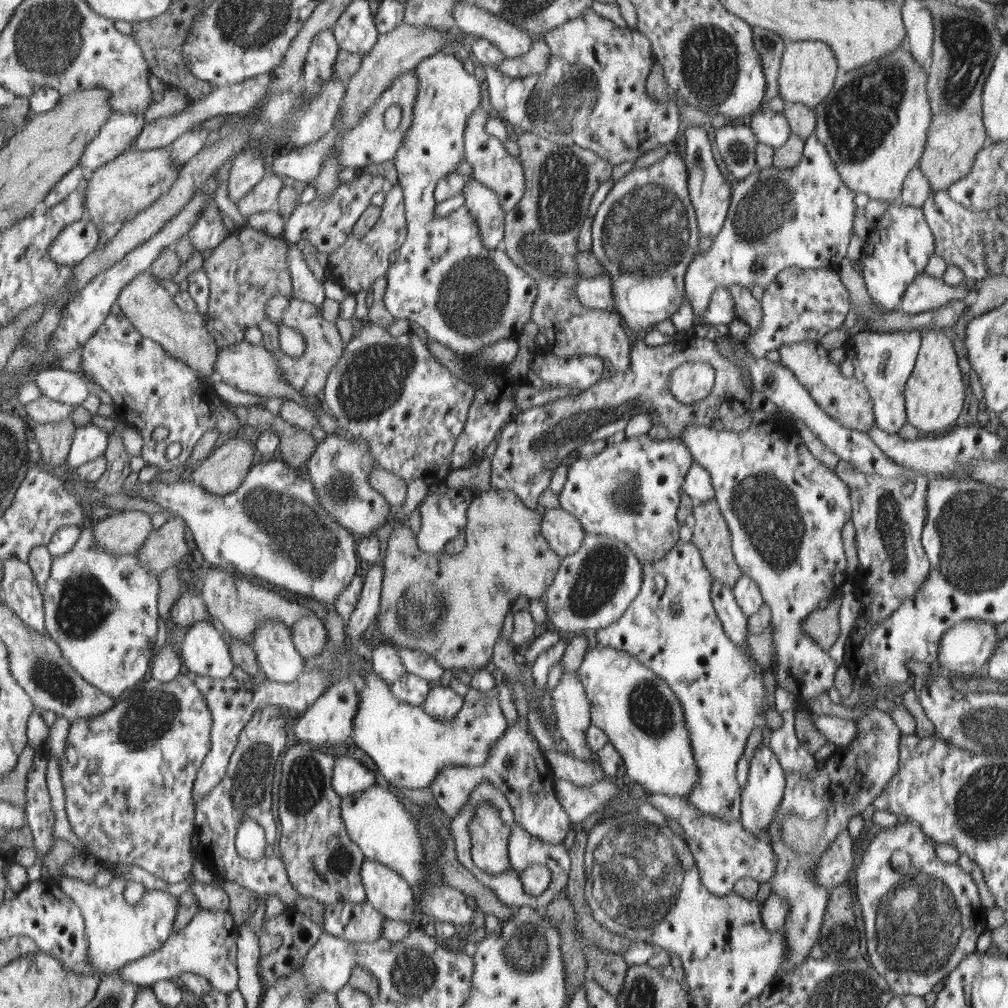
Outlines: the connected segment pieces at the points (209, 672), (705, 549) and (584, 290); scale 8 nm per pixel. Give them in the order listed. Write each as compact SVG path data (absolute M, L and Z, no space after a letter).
M194 621L179 645L184 671L211 677L230 677L234 668L222 634L208 621Z
M714 499L695 503L693 510L694 528L692 534L692 543L702 552L704 564L711 572L716 581L732 588L738 582L743 572L740 572L740 565L736 563L734 552L732 552L731 529L728 528L727 520L719 509L719 504Z
M582 275L573 285L573 296L588 309L608 309L613 311L615 297L611 285L612 280L608 275L586 278Z

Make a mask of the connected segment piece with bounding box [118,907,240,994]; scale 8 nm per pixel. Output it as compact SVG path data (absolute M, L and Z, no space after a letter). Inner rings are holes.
M198 909L194 918L174 933L162 948L118 969L120 977L137 986L153 985L155 982L180 976L182 971L203 976L213 990L230 994L239 987L237 967L239 929L229 911Z

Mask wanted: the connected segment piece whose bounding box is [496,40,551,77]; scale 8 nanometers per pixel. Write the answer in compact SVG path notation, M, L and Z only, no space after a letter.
M539 40L532 43L532 48L526 55L518 58L507 57L496 67L504 76L524 76L543 74L551 66L550 50L548 44Z

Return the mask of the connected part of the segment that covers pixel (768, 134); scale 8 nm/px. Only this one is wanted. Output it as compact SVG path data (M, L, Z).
M771 110L755 113L750 124L757 142L767 144L774 149L784 146L792 133L785 115Z

